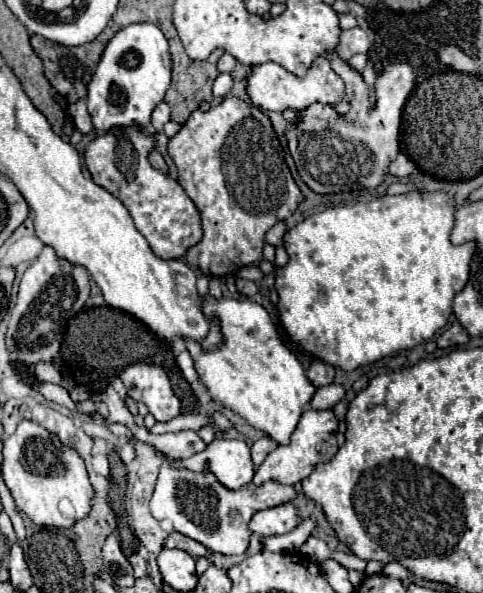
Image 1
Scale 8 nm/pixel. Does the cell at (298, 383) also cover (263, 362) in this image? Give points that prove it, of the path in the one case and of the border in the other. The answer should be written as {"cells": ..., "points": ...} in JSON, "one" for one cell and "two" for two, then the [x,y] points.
{"cells":"one","points":[[280,372]]}

